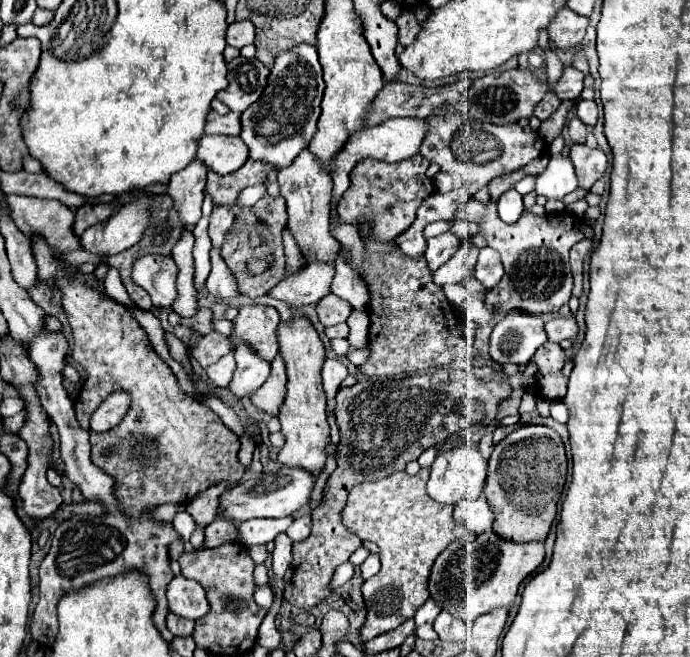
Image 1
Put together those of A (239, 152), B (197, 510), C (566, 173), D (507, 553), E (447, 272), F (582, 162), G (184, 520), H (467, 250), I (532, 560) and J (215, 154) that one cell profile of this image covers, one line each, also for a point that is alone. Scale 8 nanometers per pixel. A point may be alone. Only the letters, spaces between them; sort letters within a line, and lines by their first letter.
A J
B
C
D I
E H
F
G

